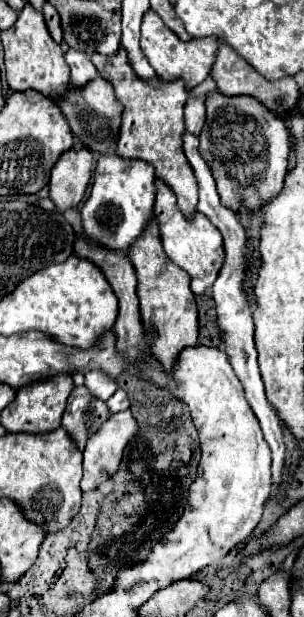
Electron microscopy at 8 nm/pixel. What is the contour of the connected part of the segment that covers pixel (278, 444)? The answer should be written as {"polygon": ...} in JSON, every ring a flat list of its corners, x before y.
{"polygon":[[184,134,184,154,194,170,194,176,198,180,198,212,202,212,204,216,210,218,210,222,222,232,224,236,224,250,226,250,226,260,224,266,216,278,216,284,212,286,212,298,216,300,216,310,218,310,218,324,222,328,222,340,226,344,226,352,228,358,232,362,232,368,236,372,236,376,240,378,244,390,246,390,246,400,250,404,250,408,254,410,262,432,264,432,264,440,268,442,270,450,272,450,272,496,276,494,280,482,282,482,282,470,284,470,284,454,286,454,286,444,284,444,284,434,282,434,282,426,280,426,280,418,274,412,274,408,270,406,270,402,264,396,264,384,260,378,260,370,258,370,258,360,256,360,256,348,254,348,254,322,252,322,252,310,246,304,244,292,242,292,242,276,244,276,244,268,246,268,246,260,244,260,244,248,246,248,246,230,240,226,236,214,226,208,220,202,220,196,216,192,216,184,210,172,208,162,204,162,204,158,198,152,198,138,192,134]]}

